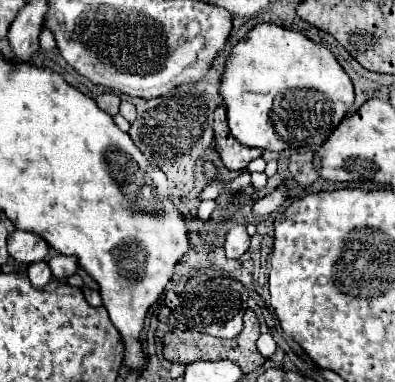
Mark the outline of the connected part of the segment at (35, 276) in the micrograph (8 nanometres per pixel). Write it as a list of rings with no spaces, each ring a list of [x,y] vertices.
[[[38,261],[38,263],[30,265],[28,267],[28,277],[30,277],[30,281],[32,281],[34,287],[44,287],[52,279],[48,263],[46,261]]]

